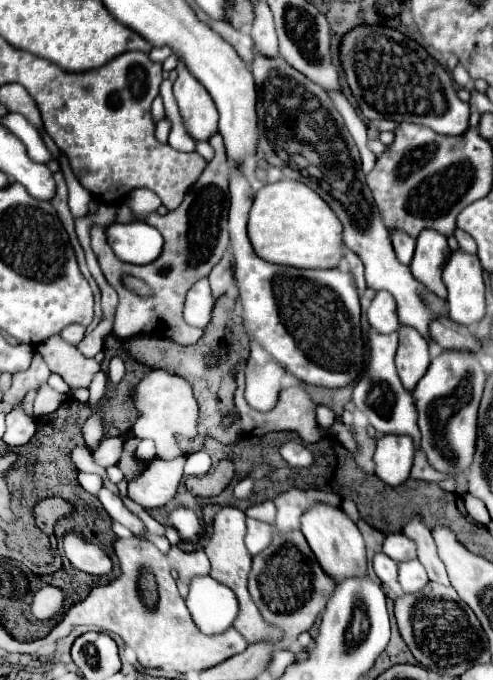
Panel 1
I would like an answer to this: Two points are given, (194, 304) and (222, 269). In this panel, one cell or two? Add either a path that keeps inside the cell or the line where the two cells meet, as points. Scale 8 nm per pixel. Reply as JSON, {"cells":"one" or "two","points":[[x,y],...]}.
{"cells":"two","points":[[208,276],[212,296],[215,303]]}

